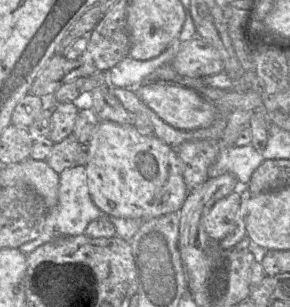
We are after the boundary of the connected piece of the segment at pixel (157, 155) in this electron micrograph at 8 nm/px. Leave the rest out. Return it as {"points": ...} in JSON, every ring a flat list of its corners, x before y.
{"points":[[100,121,87,145,87,186,92,201,101,211,117,218,150,219,180,210,188,190,183,179,182,163,175,148,166,145,155,135,141,135,132,124,111,121]]}

